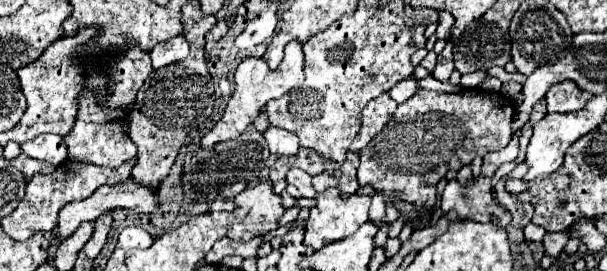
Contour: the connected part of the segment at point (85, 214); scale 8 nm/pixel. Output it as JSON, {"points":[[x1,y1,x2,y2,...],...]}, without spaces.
{"points":[[125,181,121,185,113,185,113,187,99,187,91,197,83,199,83,201,71,201,67,203,61,211,59,211,59,219,57,219,57,227,55,227,55,237,57,241,63,241,65,237,69,237,83,221,93,221,99,215,107,213,107,211,115,211,115,209,131,209,135,213,153,213,157,207,157,195,147,189,147,187,137,187,135,183]]}

